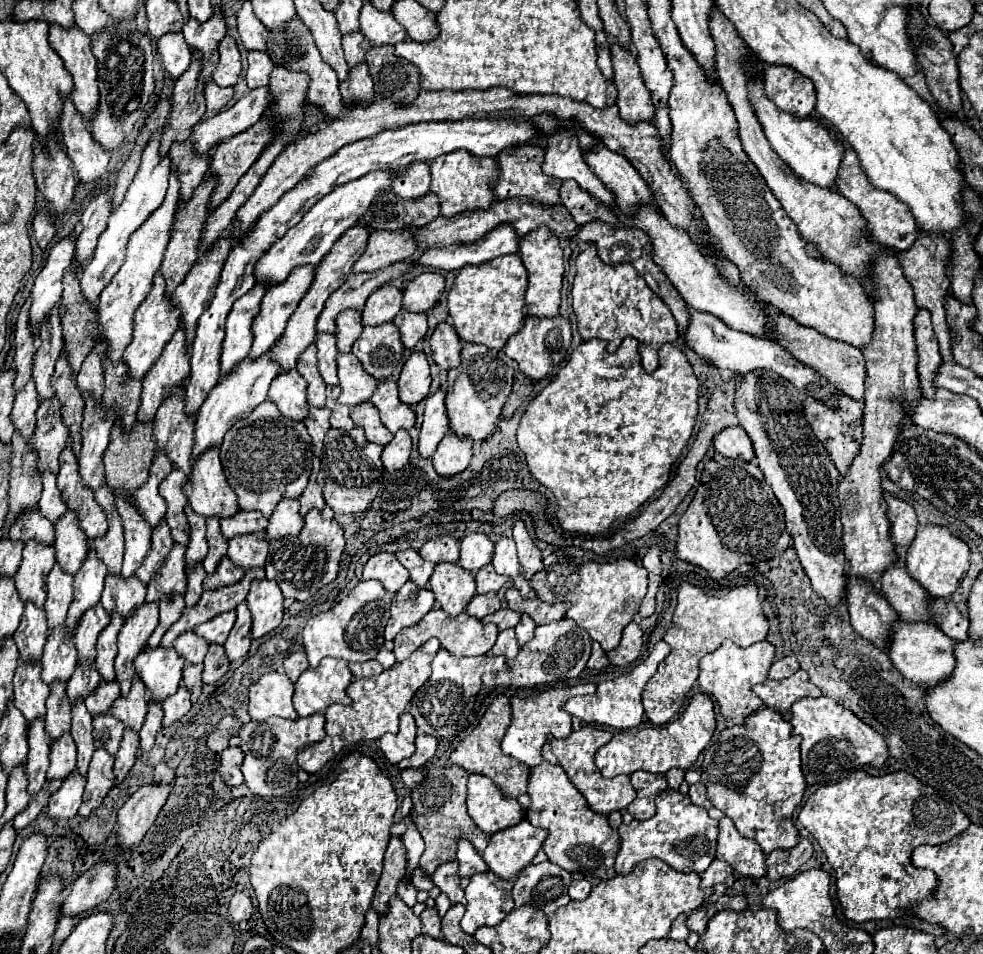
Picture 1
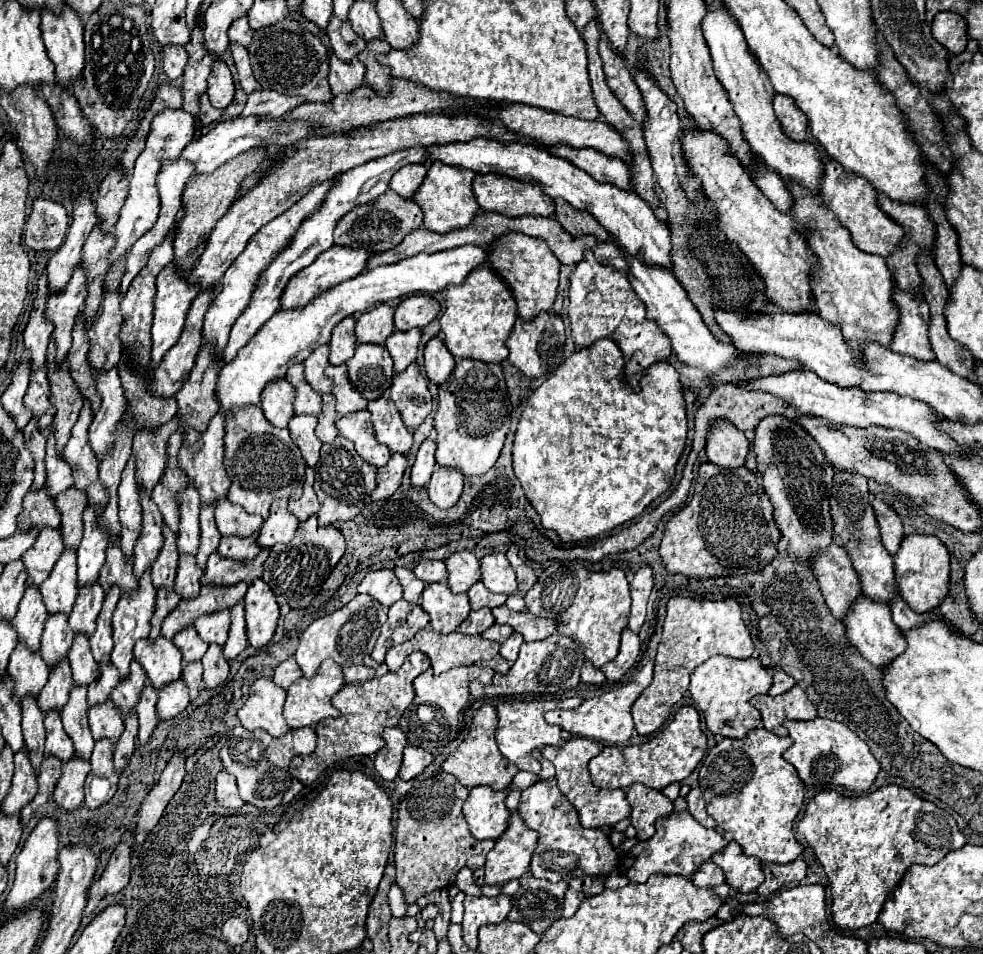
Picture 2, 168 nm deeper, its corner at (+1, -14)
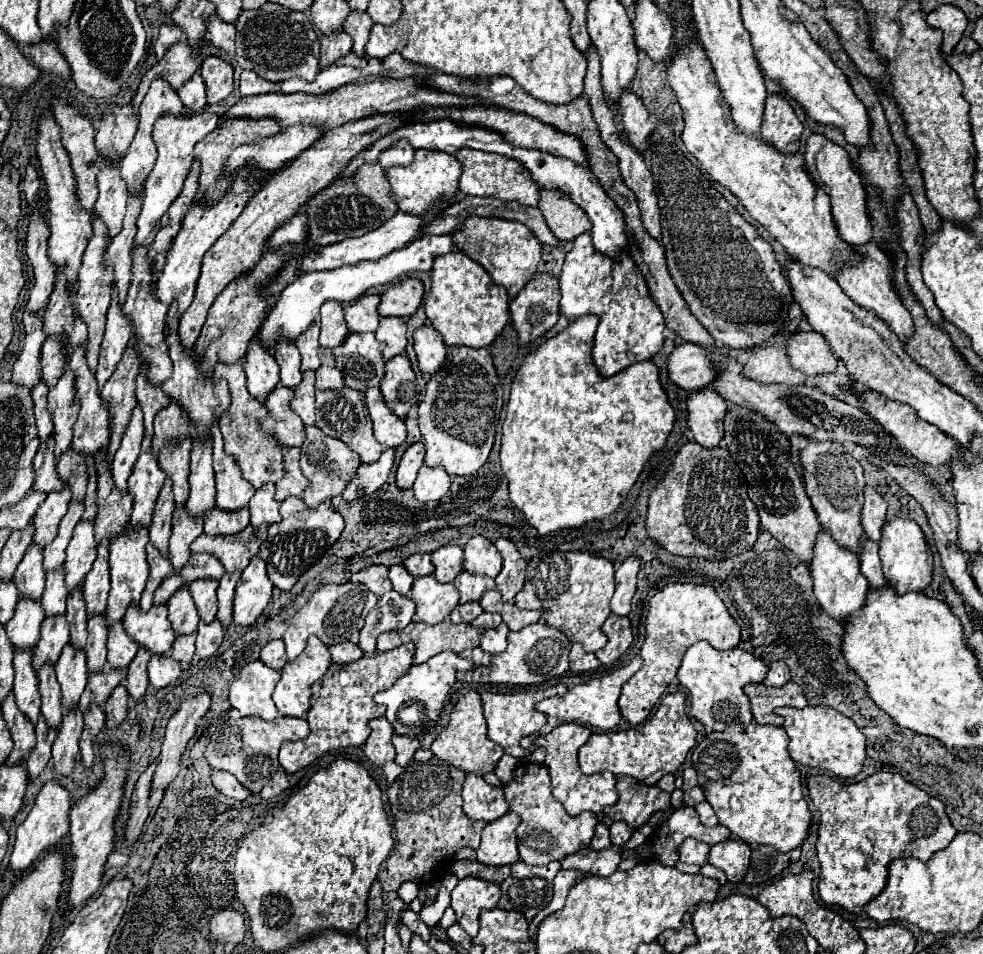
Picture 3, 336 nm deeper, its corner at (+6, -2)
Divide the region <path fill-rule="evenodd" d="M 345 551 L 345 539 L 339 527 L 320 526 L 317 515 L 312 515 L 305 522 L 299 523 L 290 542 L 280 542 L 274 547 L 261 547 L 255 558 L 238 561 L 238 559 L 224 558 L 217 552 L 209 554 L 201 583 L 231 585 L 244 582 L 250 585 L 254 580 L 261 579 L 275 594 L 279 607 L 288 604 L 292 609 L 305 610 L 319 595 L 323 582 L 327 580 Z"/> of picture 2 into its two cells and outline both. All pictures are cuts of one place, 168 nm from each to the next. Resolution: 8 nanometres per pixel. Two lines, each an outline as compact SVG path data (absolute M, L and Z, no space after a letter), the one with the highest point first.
M312 515L305 522L299 523L290 542L280 542L271 547L263 564L261 580L264 580L275 594L279 607L288 604L292 609L305 610L319 595L323 582L327 580L345 551L345 539L339 527L320 526L317 515Z
M261 547L255 558L243 561L224 558L217 552L209 554L208 561L205 562L201 583L231 585L244 582L250 585L254 580L262 579L263 564L270 551L271 547Z

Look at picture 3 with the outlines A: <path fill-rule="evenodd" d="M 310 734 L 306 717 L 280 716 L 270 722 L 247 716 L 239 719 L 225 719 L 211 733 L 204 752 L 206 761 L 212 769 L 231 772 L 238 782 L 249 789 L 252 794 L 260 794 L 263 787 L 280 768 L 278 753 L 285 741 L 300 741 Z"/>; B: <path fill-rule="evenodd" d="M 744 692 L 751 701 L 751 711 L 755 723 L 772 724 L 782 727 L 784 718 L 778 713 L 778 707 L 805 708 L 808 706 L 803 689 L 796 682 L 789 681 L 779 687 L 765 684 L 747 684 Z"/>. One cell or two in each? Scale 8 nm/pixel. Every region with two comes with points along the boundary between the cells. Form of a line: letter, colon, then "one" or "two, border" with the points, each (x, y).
A: one
B: one

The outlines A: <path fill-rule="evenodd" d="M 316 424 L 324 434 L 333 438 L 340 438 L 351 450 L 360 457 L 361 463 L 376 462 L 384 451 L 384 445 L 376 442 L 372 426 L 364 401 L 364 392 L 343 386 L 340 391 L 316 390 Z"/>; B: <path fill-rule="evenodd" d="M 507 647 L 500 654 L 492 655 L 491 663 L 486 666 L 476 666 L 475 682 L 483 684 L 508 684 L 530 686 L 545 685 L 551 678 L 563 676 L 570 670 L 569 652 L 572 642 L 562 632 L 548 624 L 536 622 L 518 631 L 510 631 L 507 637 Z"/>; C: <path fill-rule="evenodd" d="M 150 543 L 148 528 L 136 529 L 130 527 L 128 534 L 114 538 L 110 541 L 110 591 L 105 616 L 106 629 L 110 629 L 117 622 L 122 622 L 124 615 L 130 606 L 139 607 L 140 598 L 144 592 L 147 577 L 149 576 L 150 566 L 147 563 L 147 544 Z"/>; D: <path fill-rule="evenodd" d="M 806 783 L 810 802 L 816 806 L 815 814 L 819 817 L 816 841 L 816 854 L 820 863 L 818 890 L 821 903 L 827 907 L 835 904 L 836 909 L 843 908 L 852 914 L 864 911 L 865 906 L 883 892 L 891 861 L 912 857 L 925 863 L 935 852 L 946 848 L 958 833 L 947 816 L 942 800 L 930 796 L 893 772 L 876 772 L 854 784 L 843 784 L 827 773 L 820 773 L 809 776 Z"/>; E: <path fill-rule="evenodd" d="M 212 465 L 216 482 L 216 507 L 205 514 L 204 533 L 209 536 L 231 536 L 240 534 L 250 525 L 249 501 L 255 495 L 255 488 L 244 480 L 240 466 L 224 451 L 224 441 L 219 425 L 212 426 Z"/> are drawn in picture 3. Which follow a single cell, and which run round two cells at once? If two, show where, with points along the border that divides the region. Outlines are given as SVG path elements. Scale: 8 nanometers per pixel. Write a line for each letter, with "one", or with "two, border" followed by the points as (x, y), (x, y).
A: one
B: one
C: one
D: one
E: two, border (216, 507), (224, 510), (236, 510), (241, 507), (247, 507)

